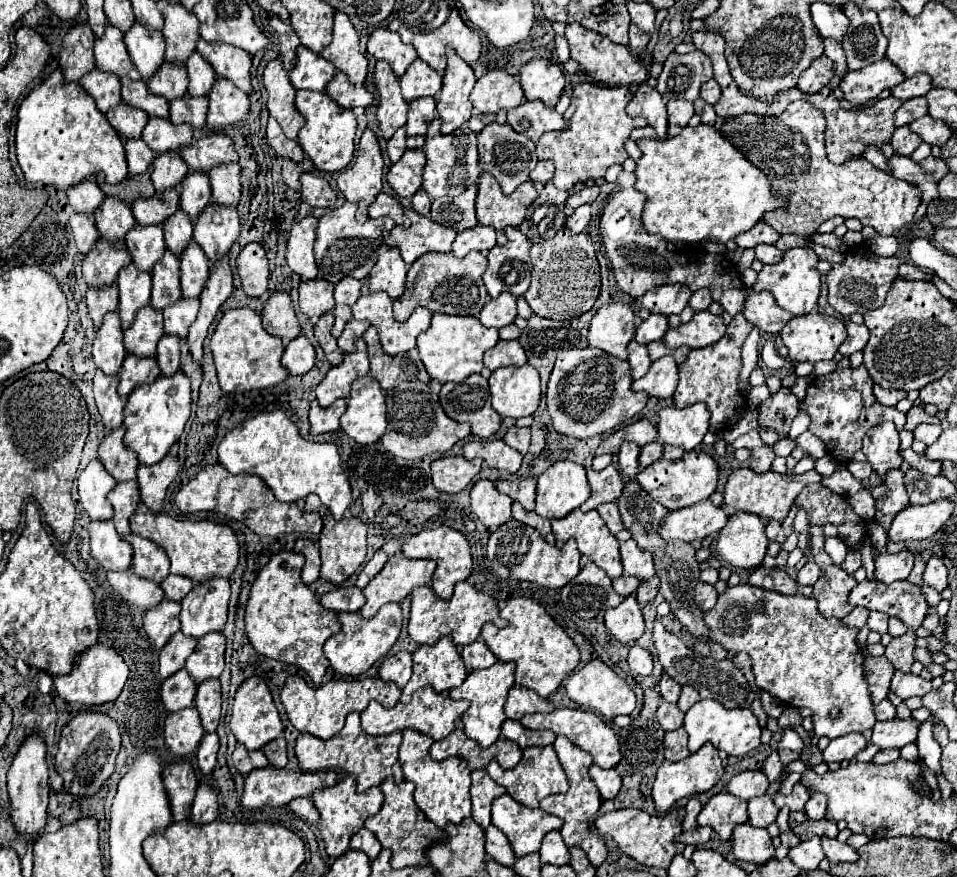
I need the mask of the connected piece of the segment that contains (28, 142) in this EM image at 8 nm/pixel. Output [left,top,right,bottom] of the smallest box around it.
[15,67,127,191]

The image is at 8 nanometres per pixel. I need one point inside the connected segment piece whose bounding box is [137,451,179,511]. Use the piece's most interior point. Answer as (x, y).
(153, 481)

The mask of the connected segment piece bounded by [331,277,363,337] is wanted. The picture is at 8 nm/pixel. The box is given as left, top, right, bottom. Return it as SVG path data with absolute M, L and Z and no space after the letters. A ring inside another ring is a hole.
M345 277L341 279L341 283L335 285L335 325L333 325L333 337L339 337L343 333L343 327L353 319L351 315L351 307L353 303L359 299L359 289L363 285L363 279L353 279L353 277Z

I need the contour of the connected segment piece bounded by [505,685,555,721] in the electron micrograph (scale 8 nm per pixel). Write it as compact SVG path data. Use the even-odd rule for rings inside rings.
M515 685L509 691L507 703L505 703L505 713L509 719L521 719L527 713L551 713L555 707L549 699L541 699L537 697L533 691L529 691L527 687L519 687Z

